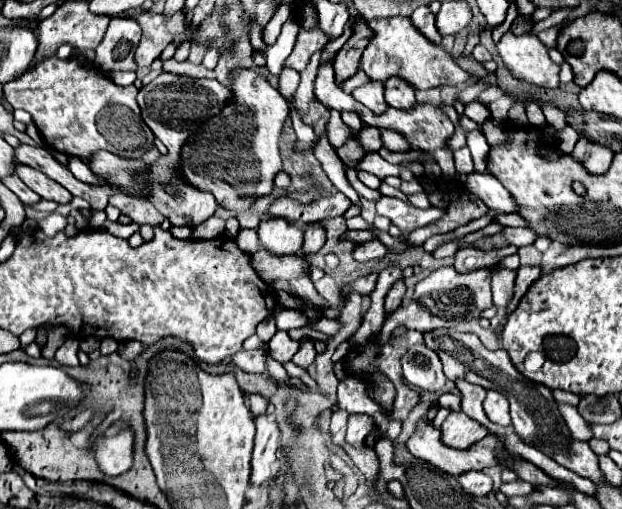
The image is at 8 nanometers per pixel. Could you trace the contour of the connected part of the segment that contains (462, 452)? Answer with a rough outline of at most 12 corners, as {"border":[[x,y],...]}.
{"border":[[420,421],[406,447],[414,457],[460,475],[506,465],[516,457],[488,433],[468,449],[440,441],[430,421]]}

